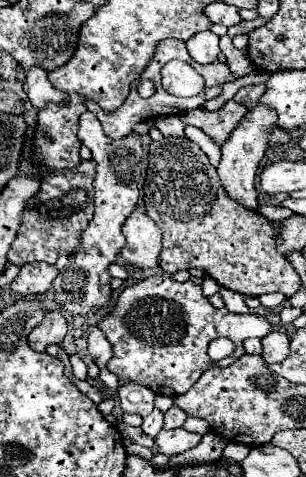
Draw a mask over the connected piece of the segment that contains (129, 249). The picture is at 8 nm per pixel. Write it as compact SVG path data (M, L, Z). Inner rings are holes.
M136 209L126 219L126 223L122 225L122 233L126 237L126 247L120 251L120 257L124 261L140 269L158 265L158 255L162 247L162 231L146 215L144 209Z

